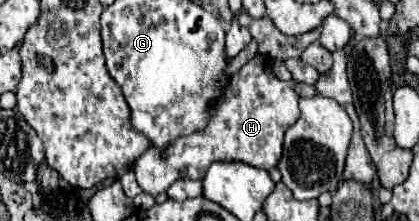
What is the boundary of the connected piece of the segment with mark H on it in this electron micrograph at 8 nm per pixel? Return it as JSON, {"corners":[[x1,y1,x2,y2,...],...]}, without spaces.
{"corners":[[254,56,232,78,220,106,212,112,206,130,182,136,168,150,148,148,136,162,134,174,140,188,152,196,166,192,176,180,202,180,212,162,248,162,262,170,274,170,280,162,284,130,300,118,294,80,284,82,274,76,264,56]]}

